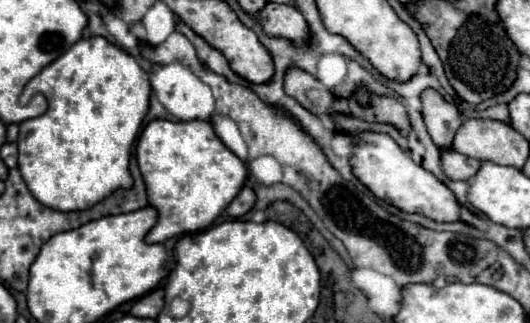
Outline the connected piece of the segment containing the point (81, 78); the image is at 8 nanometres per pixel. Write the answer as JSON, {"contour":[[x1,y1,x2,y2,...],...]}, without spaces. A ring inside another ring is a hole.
{"contour":[[102,36,80,38,68,52,64,52,36,78,32,78,24,92,30,94,28,98,44,94,48,100,48,110,42,116,20,122,18,136,18,170,40,204,60,212,86,210,114,190,132,186,128,158,148,112,150,82,146,72,130,54,116,48]]}

